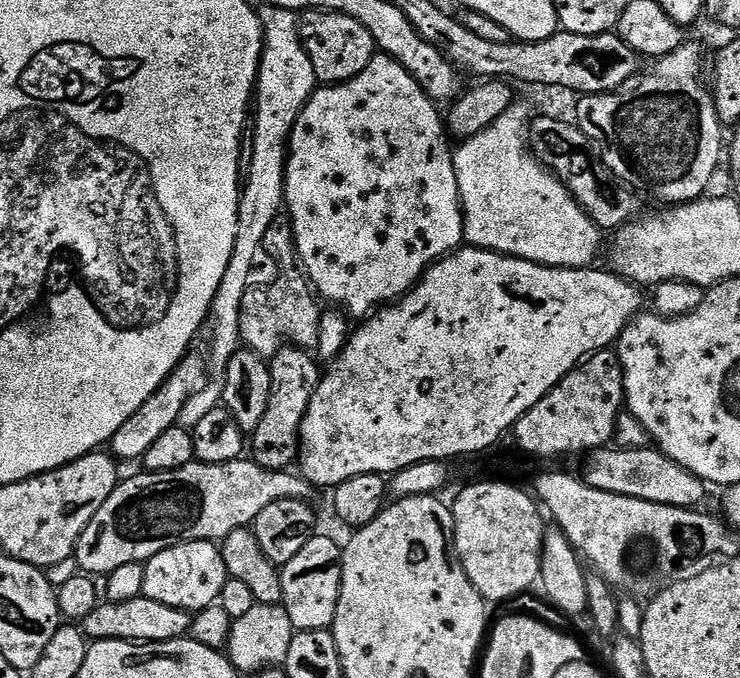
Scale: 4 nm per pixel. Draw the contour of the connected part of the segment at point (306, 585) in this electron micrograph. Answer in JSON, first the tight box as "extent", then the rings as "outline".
{"extent":[279,534,342,634],"outline":[[[320,534],[312,535],[279,569],[280,592],[284,595],[282,605],[284,606],[297,633],[311,632],[320,634],[320,631],[331,629],[336,611],[338,610],[338,598],[340,597],[340,564],[338,561],[342,556],[342,548],[335,544],[328,536]]]}

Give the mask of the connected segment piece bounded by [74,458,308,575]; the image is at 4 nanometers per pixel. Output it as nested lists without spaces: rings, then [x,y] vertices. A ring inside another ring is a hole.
[[[250,458],[231,460],[228,463],[206,464],[192,460],[177,466],[170,472],[141,472],[129,480],[121,479],[116,489],[102,502],[102,506],[90,518],[86,530],[76,543],[74,564],[84,574],[108,575],[118,570],[118,566],[146,562],[170,546],[185,544],[186,541],[210,540],[222,542],[230,533],[255,523],[258,514],[280,500],[305,499],[307,483],[301,475],[290,470],[271,471],[263,468]],[[220,524],[232,524],[220,532]]]

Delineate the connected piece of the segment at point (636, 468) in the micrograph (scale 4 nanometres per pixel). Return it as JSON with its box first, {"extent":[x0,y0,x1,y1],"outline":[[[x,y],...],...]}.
{"extent":[582,446,710,509],"outline":[[[605,446],[597,448],[587,457],[582,479],[590,487],[615,495],[629,496],[631,499],[645,500],[648,503],[668,504],[671,507],[695,509],[710,491],[709,485],[692,472],[688,472],[678,462],[655,446],[643,448],[619,448]]]}

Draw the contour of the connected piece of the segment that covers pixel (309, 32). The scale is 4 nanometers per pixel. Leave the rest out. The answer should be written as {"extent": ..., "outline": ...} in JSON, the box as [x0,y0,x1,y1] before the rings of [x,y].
{"extent":[298,11,378,85],"outline":[[[305,11],[299,17],[298,27],[300,43],[303,44],[314,66],[316,79],[321,85],[345,84],[347,80],[362,74],[362,70],[366,70],[366,66],[370,66],[370,62],[378,54],[376,40],[370,30],[361,21],[356,21],[344,13]]]}

